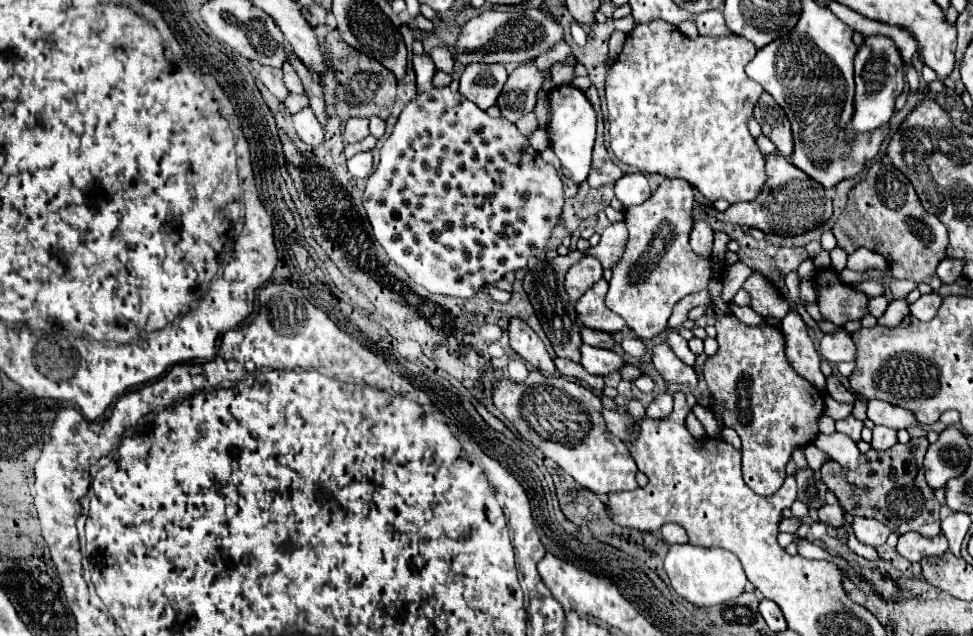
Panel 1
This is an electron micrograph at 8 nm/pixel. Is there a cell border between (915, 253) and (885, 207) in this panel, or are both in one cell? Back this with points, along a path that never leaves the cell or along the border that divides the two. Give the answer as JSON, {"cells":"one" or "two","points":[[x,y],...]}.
{"cells":"one","points":[[904,229]]}

